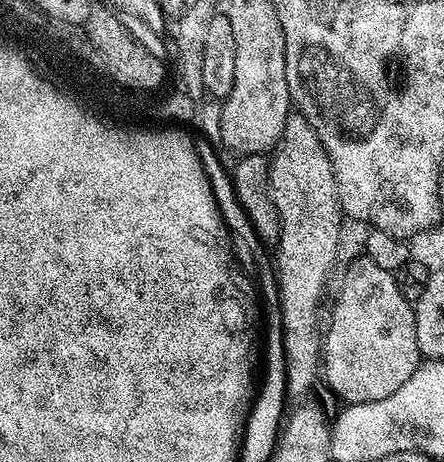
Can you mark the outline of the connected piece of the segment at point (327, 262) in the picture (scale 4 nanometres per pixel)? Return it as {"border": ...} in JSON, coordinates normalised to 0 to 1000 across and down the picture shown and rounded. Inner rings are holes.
{"border":[[[658,247],[646,271],[606,338],[606,370],[599,396],[606,400],[606,431],[619,444],[624,470],[624,522],[628,539],[615,545],[615,571],[624,582],[628,610],[628,660],[637,673],[637,773],[646,812],[646,855],[682,861],[707,831],[709,812],[723,805],[723,701],[718,710],[718,630],[755,571],[764,545],[764,491],[777,478],[764,446],[764,416],[755,409],[755,381],[745,368],[714,290],[696,273],[687,253]]]}

